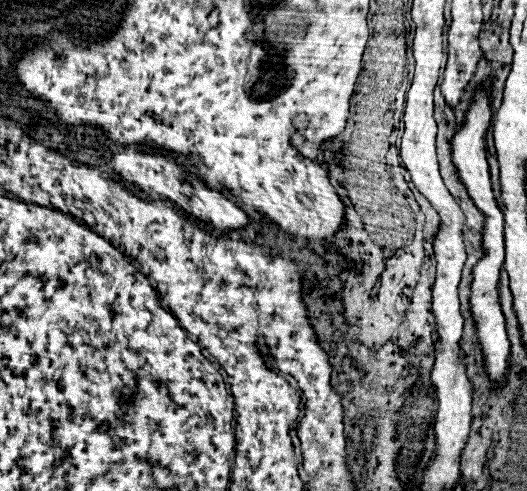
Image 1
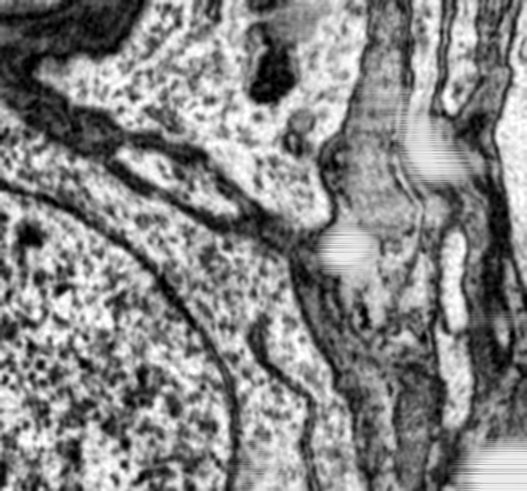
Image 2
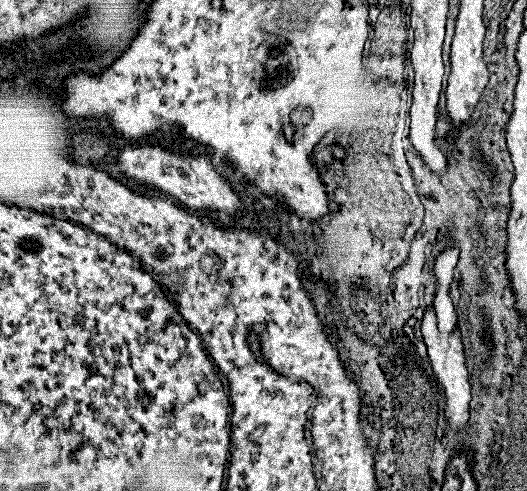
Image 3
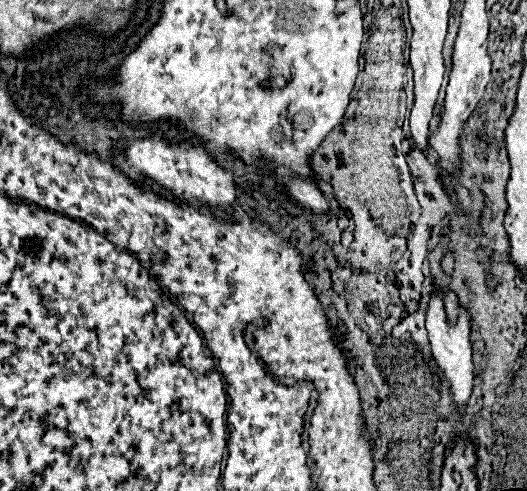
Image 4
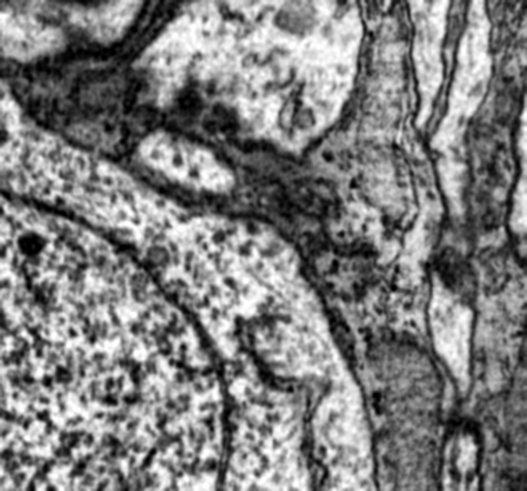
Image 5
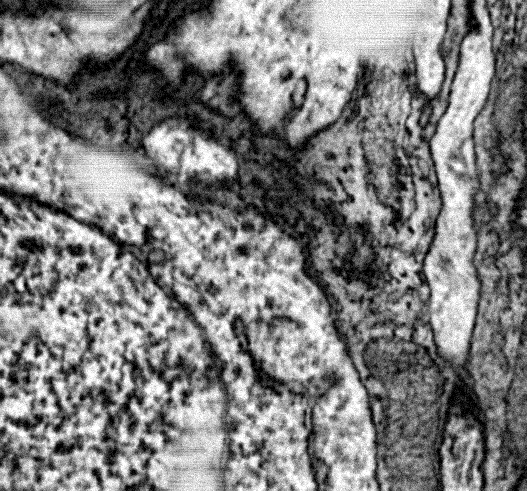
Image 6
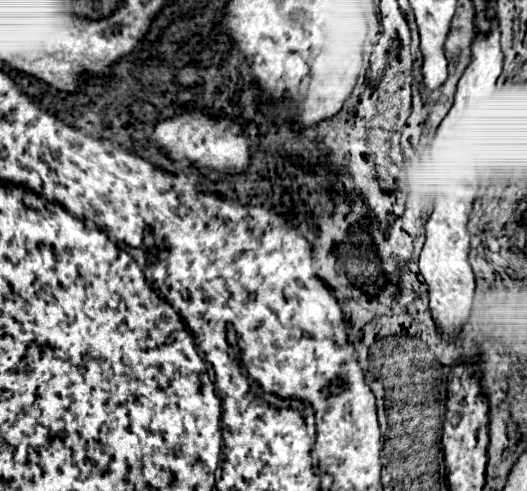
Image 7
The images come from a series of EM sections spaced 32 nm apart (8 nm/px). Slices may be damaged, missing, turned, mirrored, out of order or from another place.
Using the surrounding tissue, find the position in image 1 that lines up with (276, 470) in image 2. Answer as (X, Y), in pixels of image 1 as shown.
(270, 460)

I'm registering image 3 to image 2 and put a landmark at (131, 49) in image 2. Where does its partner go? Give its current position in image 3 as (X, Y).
(129, 53)

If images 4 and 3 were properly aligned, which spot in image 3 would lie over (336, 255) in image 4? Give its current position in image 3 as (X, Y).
(332, 256)

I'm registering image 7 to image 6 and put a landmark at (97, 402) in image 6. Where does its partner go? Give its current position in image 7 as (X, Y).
(96, 398)

